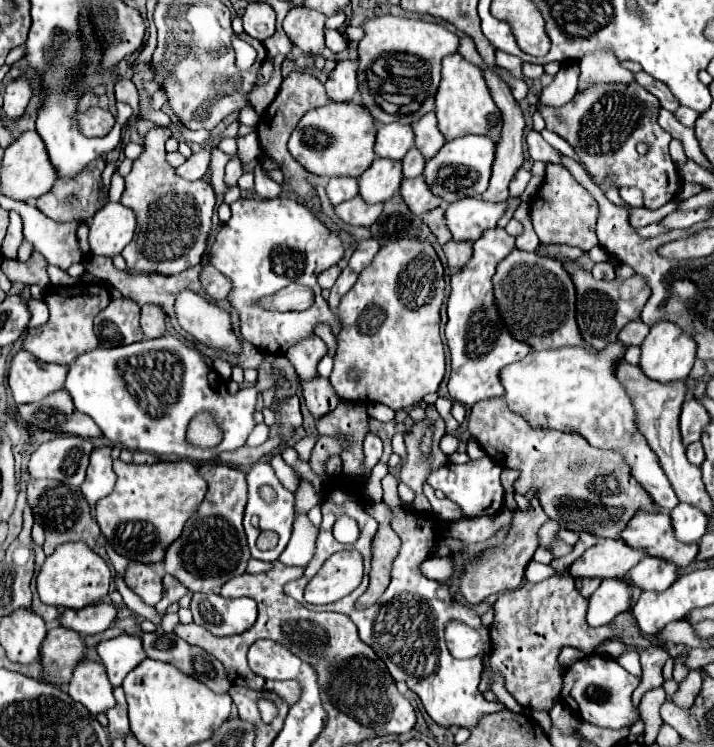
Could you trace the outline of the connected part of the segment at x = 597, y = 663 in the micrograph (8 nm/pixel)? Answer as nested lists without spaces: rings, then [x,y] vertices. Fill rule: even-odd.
[[[589,654],[565,670],[561,702],[589,724],[617,730],[639,720],[639,712],[635,712],[631,702],[631,694],[637,684],[639,680],[623,666],[619,666],[613,658],[603,654]]]

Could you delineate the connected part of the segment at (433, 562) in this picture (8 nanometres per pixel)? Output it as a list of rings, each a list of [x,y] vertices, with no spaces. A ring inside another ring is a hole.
[[[433,556],[431,560],[427,560],[427,562],[421,564],[421,572],[425,572],[427,578],[435,578],[439,582],[445,582],[445,580],[449,580],[453,576],[455,564],[453,564],[451,556],[447,556],[447,558]]]

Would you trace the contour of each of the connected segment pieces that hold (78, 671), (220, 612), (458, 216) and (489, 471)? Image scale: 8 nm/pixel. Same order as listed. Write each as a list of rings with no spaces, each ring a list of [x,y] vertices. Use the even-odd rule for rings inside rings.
[[[79,660],[79,664],[73,668],[67,694],[73,700],[81,702],[93,716],[115,706],[113,688],[107,680],[107,672],[101,662],[93,660]]]
[[[215,592],[193,594],[193,622],[215,636],[233,636],[251,628],[257,620],[257,604],[251,598],[223,598]]]
[[[463,198],[463,200],[449,204],[449,208],[445,212],[445,226],[449,228],[451,238],[455,242],[475,242],[485,230],[495,228],[497,220],[505,214],[505,210],[507,210],[507,202],[493,204],[493,202],[485,202],[481,198]]]
[[[483,456],[479,460],[469,460],[467,464],[445,464],[437,470],[431,472],[431,476],[427,478],[427,482],[437,488],[443,490],[445,496],[455,502],[461,512],[463,518],[477,518],[477,516],[489,516],[495,514],[503,508],[503,486],[499,482],[499,474],[501,474],[501,466],[495,464],[489,456]]]

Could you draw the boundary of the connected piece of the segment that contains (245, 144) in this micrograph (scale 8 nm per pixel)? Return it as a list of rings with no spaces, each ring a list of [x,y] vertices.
[[[247,134],[247,136],[237,136],[237,156],[241,164],[249,164],[251,160],[261,156],[261,146],[257,140],[257,134]]]

